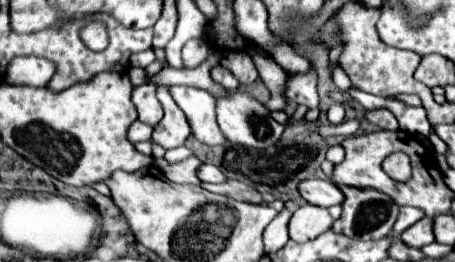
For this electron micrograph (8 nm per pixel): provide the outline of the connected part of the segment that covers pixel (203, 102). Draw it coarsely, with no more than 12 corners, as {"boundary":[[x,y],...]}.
{"boundary":[[170,87],[192,135],[224,145],[216,99],[196,87]]}

